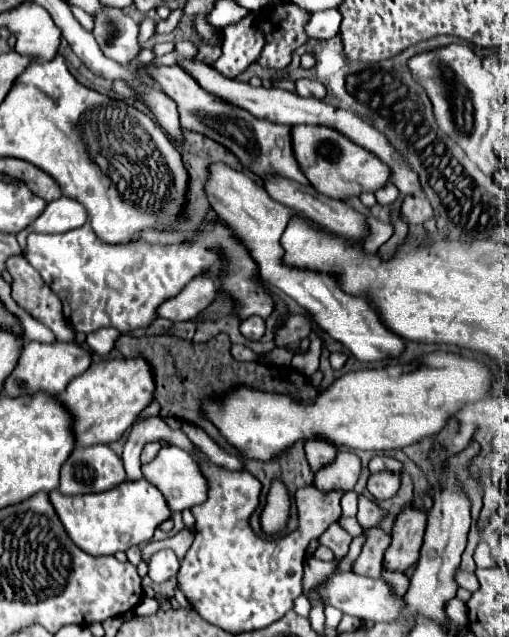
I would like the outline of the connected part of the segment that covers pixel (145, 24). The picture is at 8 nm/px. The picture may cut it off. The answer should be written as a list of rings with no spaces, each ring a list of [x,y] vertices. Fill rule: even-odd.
[[[145,17],[141,21],[141,25],[139,25],[139,41],[147,41],[153,35],[155,35],[155,21],[149,19],[149,17]]]

